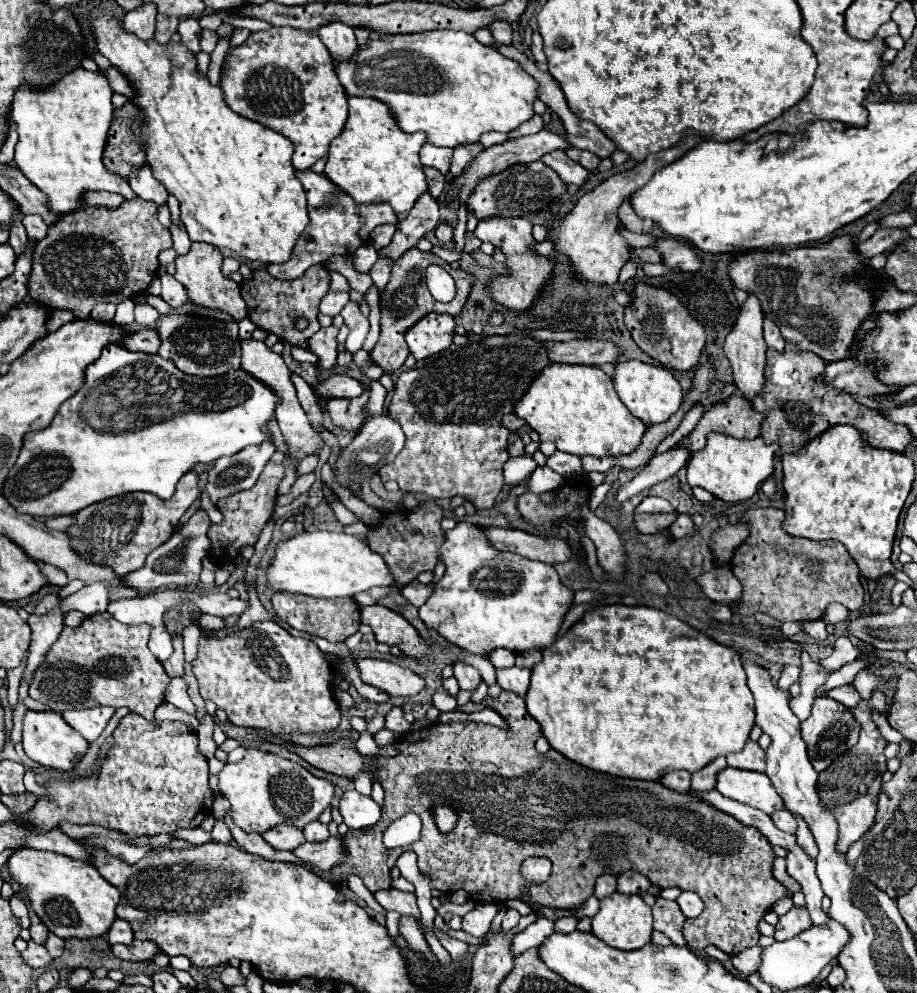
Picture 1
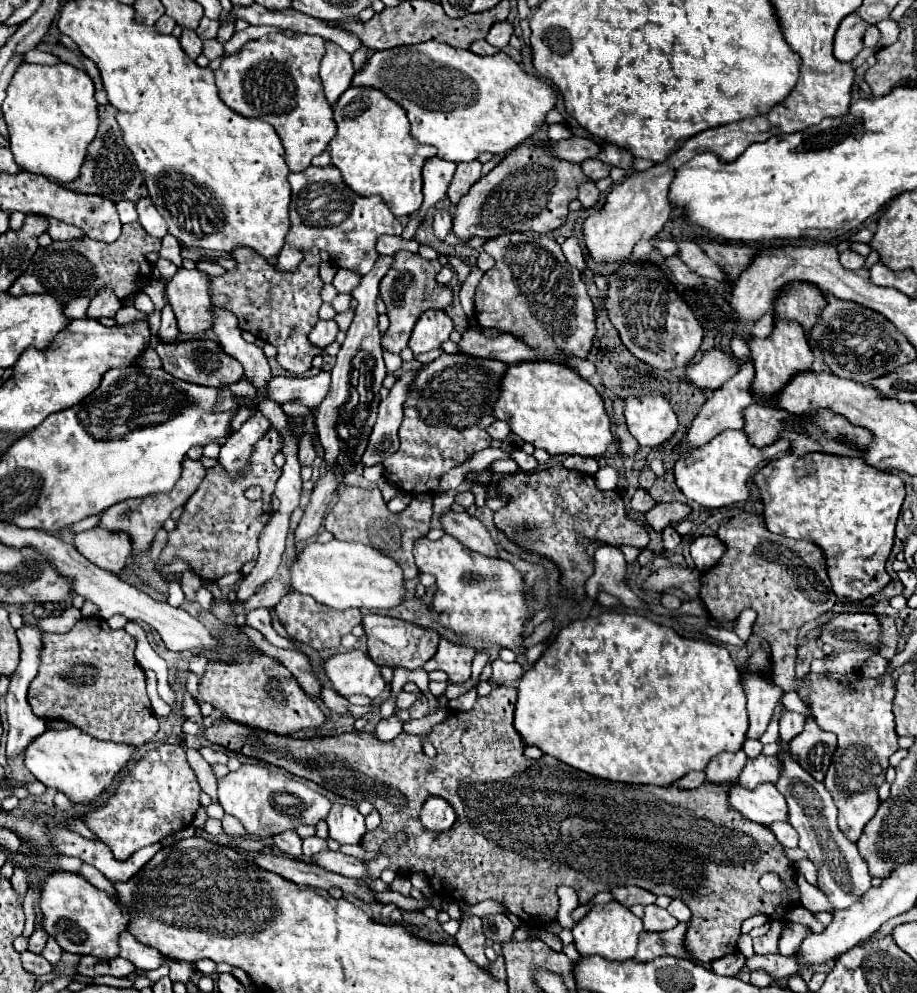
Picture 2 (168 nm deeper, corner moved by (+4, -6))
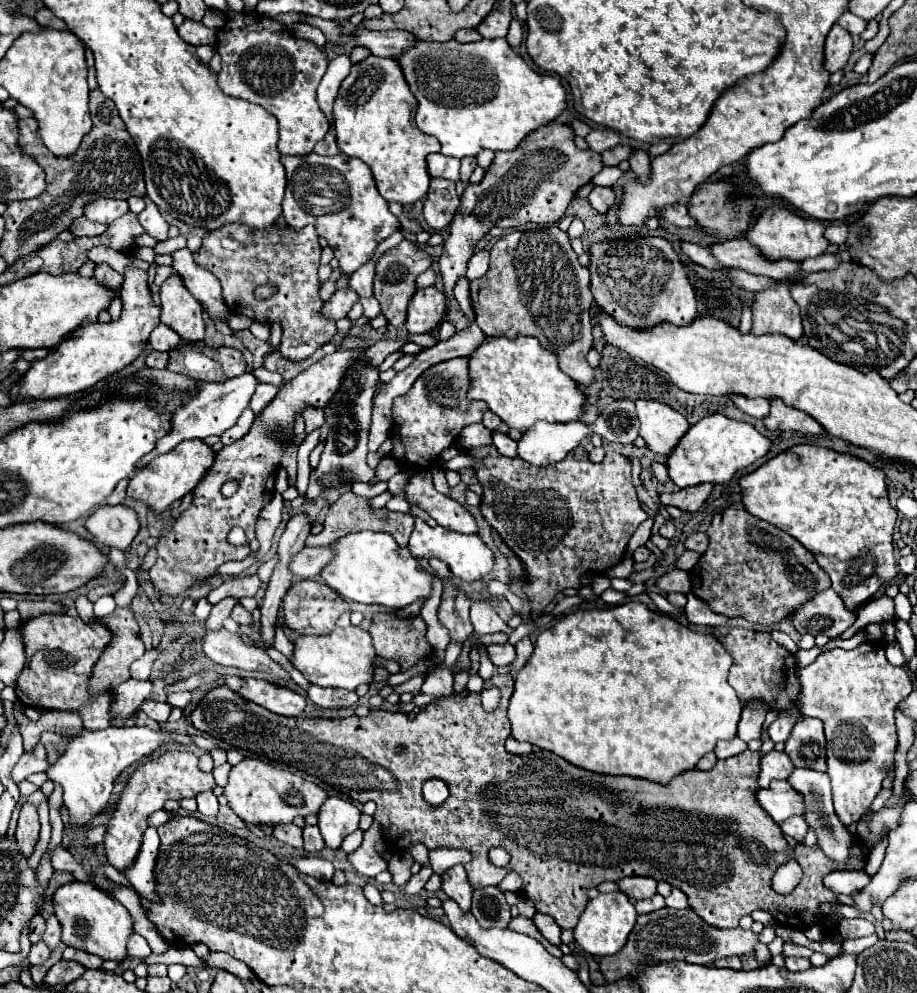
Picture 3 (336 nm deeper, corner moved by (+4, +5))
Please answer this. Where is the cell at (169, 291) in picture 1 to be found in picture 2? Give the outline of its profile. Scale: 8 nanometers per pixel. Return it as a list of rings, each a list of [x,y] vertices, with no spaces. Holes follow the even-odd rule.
[[[165,304],[163,316],[161,316],[161,328],[157,332],[157,340],[165,342],[165,344],[173,344],[173,342],[177,342],[177,336],[179,336],[179,330],[177,330],[175,314],[173,314],[171,306]]]

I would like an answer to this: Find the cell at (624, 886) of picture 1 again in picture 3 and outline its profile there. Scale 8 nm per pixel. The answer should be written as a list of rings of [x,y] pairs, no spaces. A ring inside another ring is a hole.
[[[625,877],[617,881],[619,891],[633,899],[647,899],[657,893],[657,881],[651,877]]]

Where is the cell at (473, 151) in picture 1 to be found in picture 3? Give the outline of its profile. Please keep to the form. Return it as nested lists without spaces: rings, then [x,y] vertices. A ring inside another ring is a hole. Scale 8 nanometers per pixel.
[[[465,157],[465,159],[461,159],[461,181],[469,183],[469,177],[471,177],[471,173],[473,173],[475,167],[477,167],[475,157]]]

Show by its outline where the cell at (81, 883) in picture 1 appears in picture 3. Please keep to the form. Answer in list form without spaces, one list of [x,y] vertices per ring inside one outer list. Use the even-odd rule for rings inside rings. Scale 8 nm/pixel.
[[[71,881],[59,887],[53,895],[55,917],[61,923],[61,941],[69,947],[83,949],[103,959],[125,959],[127,939],[133,933],[133,921],[129,911],[113,899],[107,891],[97,889],[93,883]]]

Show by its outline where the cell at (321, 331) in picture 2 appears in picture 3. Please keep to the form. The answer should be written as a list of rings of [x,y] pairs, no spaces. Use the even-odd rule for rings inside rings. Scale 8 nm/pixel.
[[[345,289],[345,291],[335,291],[335,295],[323,305],[321,315],[329,321],[339,321],[343,317],[347,317],[347,313],[351,311],[351,307],[359,301],[359,295],[353,289]]]

